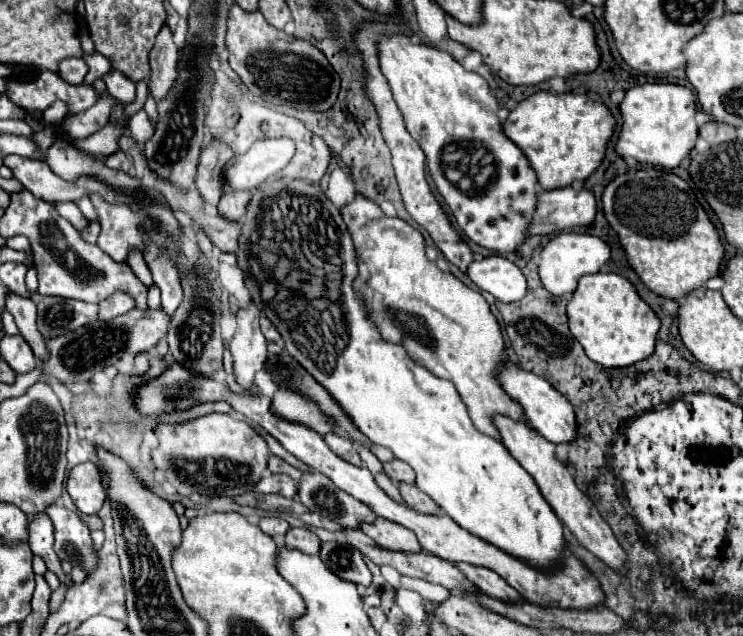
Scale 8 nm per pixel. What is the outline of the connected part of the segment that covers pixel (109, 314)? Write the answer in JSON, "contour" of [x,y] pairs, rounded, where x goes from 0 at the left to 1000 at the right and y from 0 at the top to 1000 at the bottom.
{"contour":[[[155,458],[155,464],[149,464],[139,476],[133,476],[133,502],[147,505],[152,498],[171,492],[179,483],[182,483],[182,470],[176,470],[176,464],[171,464],[168,458]]]}

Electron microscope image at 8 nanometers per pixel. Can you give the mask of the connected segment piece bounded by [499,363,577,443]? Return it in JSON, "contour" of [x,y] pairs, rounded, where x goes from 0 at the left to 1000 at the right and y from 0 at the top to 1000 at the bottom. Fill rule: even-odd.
{"contour":[[[682,571],[680,580],[672,586],[672,599],[674,599],[674,608],[680,612],[680,618],[704,637],[712,668],[725,684],[731,684],[742,697],[769,697],[774,690],[774,684],[777,684],[774,643],[769,640],[769,631],[760,627],[760,621],[755,621],[752,615],[747,615],[747,608],[742,608],[742,602],[736,596],[717,590],[712,583],[696,580],[688,571]]]}

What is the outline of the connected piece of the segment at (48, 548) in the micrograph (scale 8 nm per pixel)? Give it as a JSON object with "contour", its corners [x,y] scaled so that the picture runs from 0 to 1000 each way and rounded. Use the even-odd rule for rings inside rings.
{"contour":[[[36,810],[36,819],[39,819],[39,860],[44,866],[44,873],[52,873],[61,885],[63,885],[63,895],[74,898],[77,904],[85,904],[82,898],[82,888],[79,888],[79,879],[71,866],[71,822],[66,816],[66,810]]]}

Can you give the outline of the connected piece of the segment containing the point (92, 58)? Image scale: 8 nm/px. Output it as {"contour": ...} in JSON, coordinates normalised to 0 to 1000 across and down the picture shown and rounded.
{"contour":[[[128,83],[128,86],[112,86],[112,93],[117,96],[117,102],[120,102],[120,115],[117,115],[117,121],[114,121],[114,131],[125,131],[128,124],[133,124],[133,121],[139,121],[141,115],[147,115],[152,105],[149,105],[149,96],[144,93],[144,90],[139,90],[139,86],[133,86],[133,83]]]}

